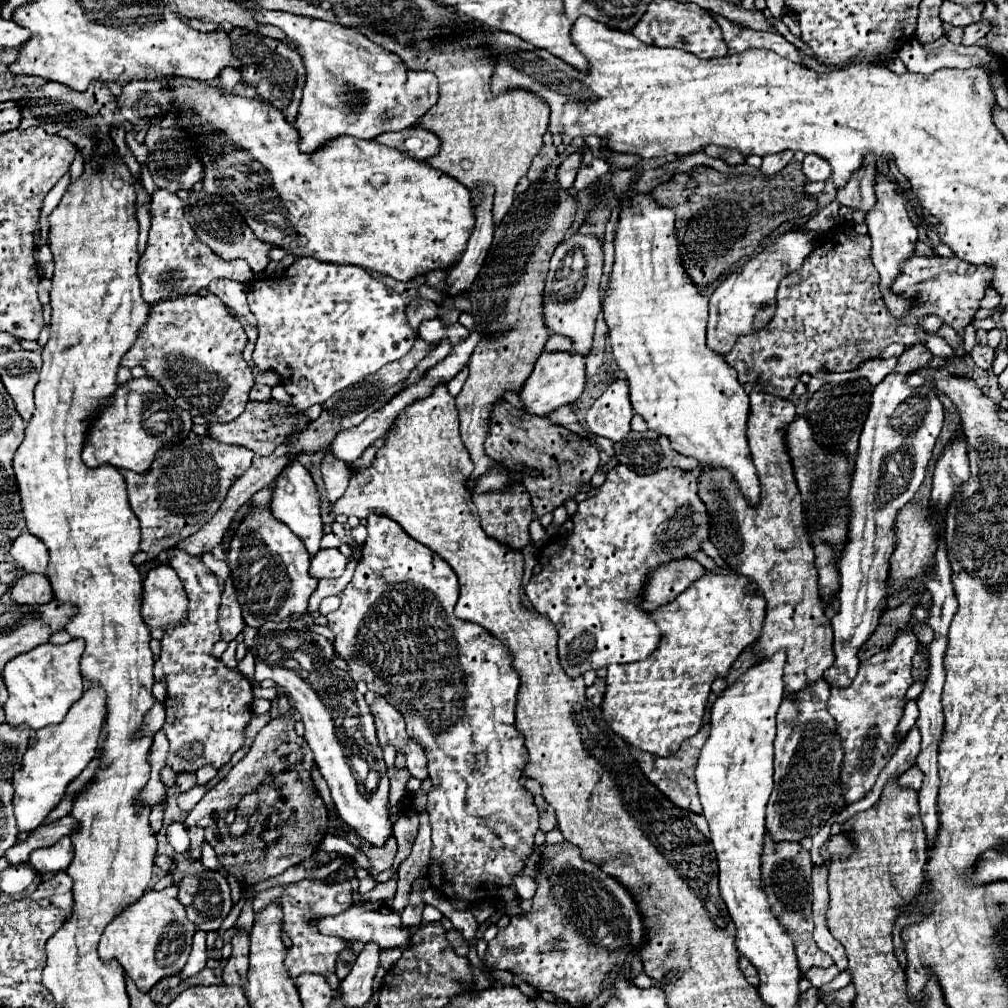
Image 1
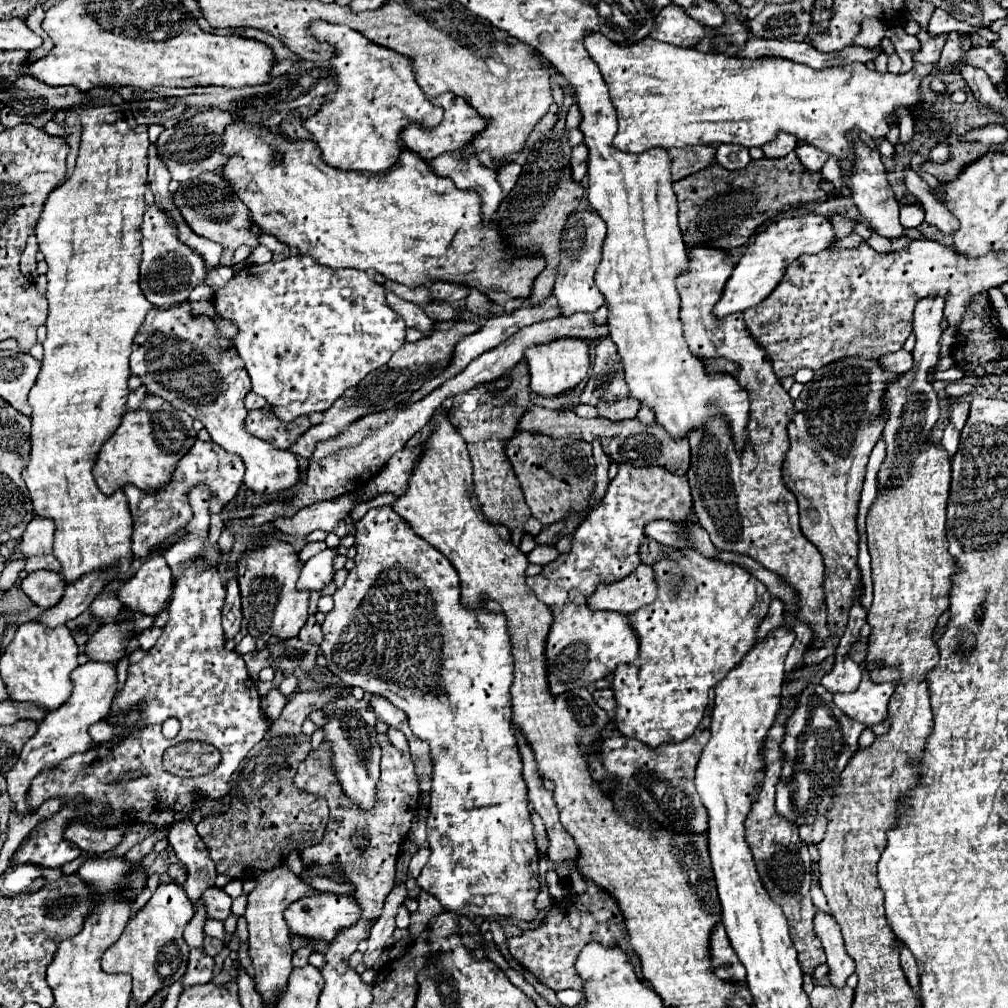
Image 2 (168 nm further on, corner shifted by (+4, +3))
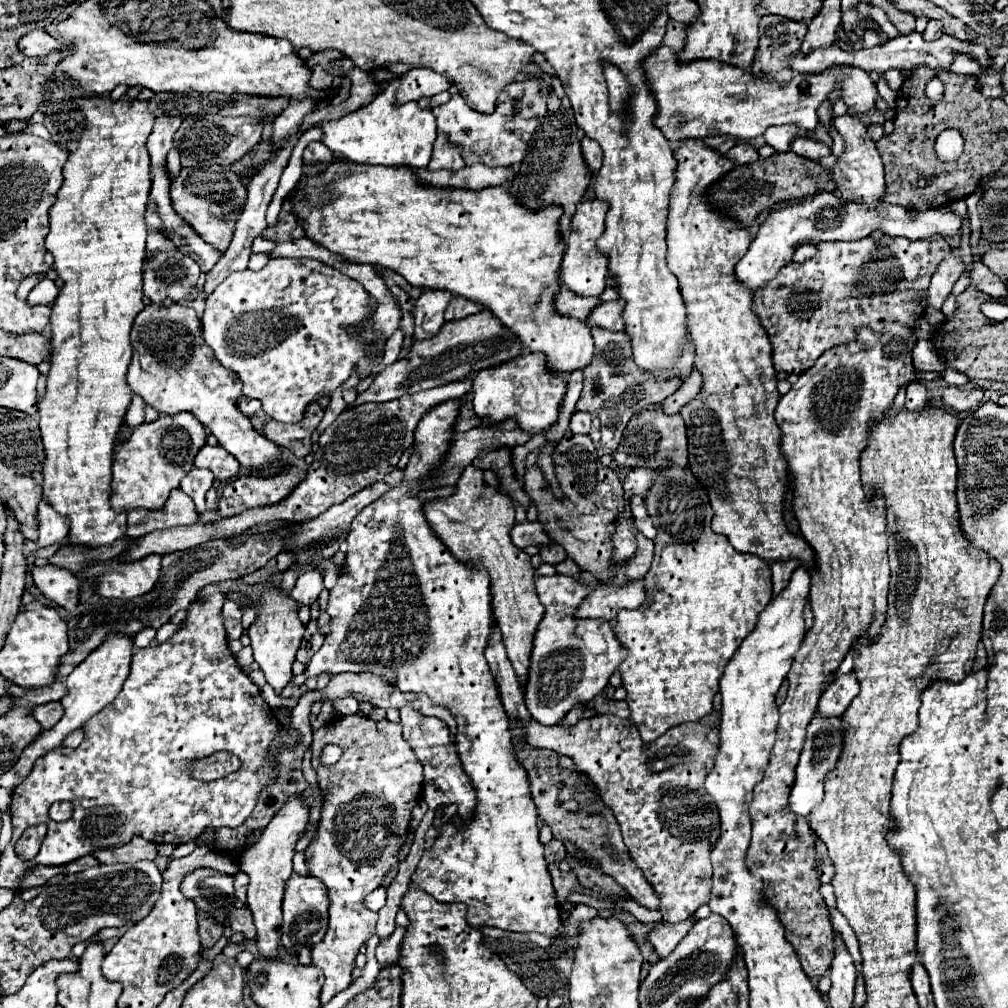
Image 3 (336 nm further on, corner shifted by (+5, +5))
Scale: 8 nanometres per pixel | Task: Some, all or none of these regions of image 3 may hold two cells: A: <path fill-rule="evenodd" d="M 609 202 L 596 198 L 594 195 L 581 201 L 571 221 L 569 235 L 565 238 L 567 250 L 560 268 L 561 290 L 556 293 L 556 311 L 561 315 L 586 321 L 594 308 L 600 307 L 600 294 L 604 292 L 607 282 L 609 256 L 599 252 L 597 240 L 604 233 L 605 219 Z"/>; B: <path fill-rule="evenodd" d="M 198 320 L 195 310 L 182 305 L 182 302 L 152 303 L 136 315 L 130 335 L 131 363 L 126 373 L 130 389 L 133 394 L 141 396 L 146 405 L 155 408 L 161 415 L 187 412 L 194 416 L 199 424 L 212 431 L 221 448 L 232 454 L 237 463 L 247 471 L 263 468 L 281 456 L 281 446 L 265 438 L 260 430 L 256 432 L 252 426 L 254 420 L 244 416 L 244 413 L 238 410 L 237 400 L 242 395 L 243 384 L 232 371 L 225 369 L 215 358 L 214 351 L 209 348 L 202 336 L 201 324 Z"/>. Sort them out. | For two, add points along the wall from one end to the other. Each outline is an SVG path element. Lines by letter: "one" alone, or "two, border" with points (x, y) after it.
A: two, border (562, 286), (580, 295), (598, 297)
B: one

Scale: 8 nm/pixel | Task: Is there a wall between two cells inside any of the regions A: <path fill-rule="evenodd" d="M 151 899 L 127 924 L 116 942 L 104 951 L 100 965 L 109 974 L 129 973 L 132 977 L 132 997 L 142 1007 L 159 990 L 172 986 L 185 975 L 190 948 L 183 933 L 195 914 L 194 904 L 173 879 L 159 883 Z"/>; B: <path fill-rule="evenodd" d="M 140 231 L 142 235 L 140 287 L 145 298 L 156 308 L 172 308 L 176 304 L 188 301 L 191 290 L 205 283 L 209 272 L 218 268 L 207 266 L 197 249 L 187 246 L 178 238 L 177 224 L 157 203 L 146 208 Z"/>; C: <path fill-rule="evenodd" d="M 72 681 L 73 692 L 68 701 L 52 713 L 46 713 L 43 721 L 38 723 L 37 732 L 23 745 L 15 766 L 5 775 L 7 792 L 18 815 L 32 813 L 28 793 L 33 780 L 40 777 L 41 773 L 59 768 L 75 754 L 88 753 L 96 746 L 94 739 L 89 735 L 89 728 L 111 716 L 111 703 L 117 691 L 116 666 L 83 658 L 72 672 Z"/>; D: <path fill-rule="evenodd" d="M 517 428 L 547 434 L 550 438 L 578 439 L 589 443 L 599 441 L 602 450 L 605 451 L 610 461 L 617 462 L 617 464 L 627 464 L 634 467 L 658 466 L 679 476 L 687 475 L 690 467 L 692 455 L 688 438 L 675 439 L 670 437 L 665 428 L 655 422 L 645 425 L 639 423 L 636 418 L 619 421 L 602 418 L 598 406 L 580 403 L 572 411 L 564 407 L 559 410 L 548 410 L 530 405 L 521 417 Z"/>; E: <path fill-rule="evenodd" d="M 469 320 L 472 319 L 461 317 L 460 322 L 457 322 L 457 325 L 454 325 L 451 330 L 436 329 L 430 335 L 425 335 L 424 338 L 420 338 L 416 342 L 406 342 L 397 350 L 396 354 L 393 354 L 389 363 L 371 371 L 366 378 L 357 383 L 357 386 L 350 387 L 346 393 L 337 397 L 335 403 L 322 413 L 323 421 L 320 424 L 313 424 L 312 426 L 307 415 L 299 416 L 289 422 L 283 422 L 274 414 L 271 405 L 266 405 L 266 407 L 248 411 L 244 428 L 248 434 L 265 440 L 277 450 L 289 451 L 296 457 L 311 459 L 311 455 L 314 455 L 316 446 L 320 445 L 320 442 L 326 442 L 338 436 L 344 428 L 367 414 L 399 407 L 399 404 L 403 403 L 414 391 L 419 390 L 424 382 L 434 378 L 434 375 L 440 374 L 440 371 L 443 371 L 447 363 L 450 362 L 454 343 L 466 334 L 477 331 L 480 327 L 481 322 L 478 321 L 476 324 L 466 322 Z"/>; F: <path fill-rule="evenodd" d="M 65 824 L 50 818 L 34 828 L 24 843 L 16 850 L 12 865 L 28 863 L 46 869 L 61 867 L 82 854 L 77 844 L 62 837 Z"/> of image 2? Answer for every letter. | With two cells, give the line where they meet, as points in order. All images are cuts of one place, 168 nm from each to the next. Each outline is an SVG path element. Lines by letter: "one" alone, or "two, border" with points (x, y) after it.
A: one
B: one
C: one
D: two, border (574, 410), (579, 416), (584, 418), (599, 417)
E: two, border (311, 426), (296, 438), (288, 450)
F: one

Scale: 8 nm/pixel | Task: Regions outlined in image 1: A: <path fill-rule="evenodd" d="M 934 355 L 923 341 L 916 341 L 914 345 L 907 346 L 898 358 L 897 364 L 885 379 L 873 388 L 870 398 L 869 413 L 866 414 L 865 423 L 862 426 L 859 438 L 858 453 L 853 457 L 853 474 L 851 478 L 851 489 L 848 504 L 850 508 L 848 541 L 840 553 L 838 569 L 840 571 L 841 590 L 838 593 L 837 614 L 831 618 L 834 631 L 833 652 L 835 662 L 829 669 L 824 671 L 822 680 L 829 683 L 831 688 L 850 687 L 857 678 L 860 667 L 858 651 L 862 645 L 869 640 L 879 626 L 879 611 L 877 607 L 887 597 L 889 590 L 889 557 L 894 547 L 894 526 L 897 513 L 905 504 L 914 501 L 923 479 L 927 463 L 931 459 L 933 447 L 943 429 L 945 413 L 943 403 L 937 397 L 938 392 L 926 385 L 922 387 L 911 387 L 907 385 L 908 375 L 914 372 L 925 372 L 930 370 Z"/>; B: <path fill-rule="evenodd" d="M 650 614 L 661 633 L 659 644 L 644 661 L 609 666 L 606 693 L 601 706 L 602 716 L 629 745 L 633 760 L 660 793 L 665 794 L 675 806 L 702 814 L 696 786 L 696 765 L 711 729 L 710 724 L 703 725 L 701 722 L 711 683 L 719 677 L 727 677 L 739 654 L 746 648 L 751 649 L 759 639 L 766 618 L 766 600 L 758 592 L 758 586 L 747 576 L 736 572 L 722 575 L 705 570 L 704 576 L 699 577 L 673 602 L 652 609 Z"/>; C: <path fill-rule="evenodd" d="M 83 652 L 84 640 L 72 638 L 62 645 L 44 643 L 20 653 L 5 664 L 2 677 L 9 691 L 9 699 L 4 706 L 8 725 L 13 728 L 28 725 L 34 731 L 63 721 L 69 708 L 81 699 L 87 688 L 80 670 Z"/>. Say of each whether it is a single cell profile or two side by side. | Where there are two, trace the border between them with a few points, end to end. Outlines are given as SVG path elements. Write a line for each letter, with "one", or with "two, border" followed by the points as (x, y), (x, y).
A: one
B: two, border (702, 724), (675, 752), (666, 756), (652, 754), (629, 745)
C: one

